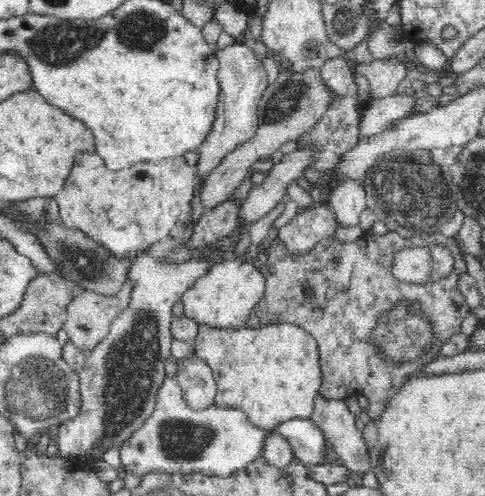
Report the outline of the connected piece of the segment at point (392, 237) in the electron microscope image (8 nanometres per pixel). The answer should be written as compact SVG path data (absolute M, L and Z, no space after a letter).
M389 230L384 232L384 234L374 234L365 233L362 237L358 239L351 240L349 238L339 238L337 234L332 237L324 237L320 239L310 250L303 252L293 252L284 244L284 241L276 237L274 242L266 242L267 252L268 252L268 262L265 268L263 268L263 273L265 274L266 292L262 297L262 300L256 306L256 314L259 317L261 324L271 325L276 322L288 322L295 324L296 326L302 327L304 330L308 331L318 343L318 348L320 349L320 364L322 366L322 386L320 388L319 395L324 399L344 399L350 397L358 397L360 395L360 390L366 394L372 394L372 388L382 388L386 384L392 386L392 397L394 397L399 389L416 374L416 370L428 362L432 358L439 357L438 348L444 340L448 340L449 336L460 333L460 324L464 320L465 316L469 310L469 304L467 303L466 297L460 293L458 289L458 274L465 270L465 262L463 260L463 255L460 251L460 246L453 237L444 238L444 242L440 244L442 247L447 247L452 255L452 270L436 280L428 280L428 282L402 282L394 278L391 273L391 268L393 265L393 260L397 255L397 252L402 252L404 249L409 249L414 246L415 239L410 236L406 237L405 234L400 232Z

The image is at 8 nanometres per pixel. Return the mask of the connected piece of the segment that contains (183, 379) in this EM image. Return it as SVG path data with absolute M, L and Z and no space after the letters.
M194 354L177 359L176 366L175 378L186 405L194 412L213 407L217 385L206 362Z

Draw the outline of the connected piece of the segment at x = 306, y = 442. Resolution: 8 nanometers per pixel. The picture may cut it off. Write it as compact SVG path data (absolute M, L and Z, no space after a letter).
M290 418L278 422L272 432L286 441L288 452L301 463L318 465L323 452L323 433L311 418Z

